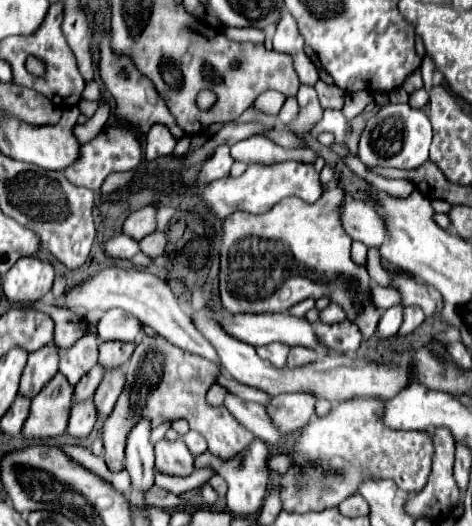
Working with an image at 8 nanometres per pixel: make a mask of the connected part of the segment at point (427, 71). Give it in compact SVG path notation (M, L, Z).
M427 54L422 59L420 70L424 82L424 89L427 92L429 92L433 87L432 78L433 78L435 67L433 61L430 59L430 57L428 57Z

